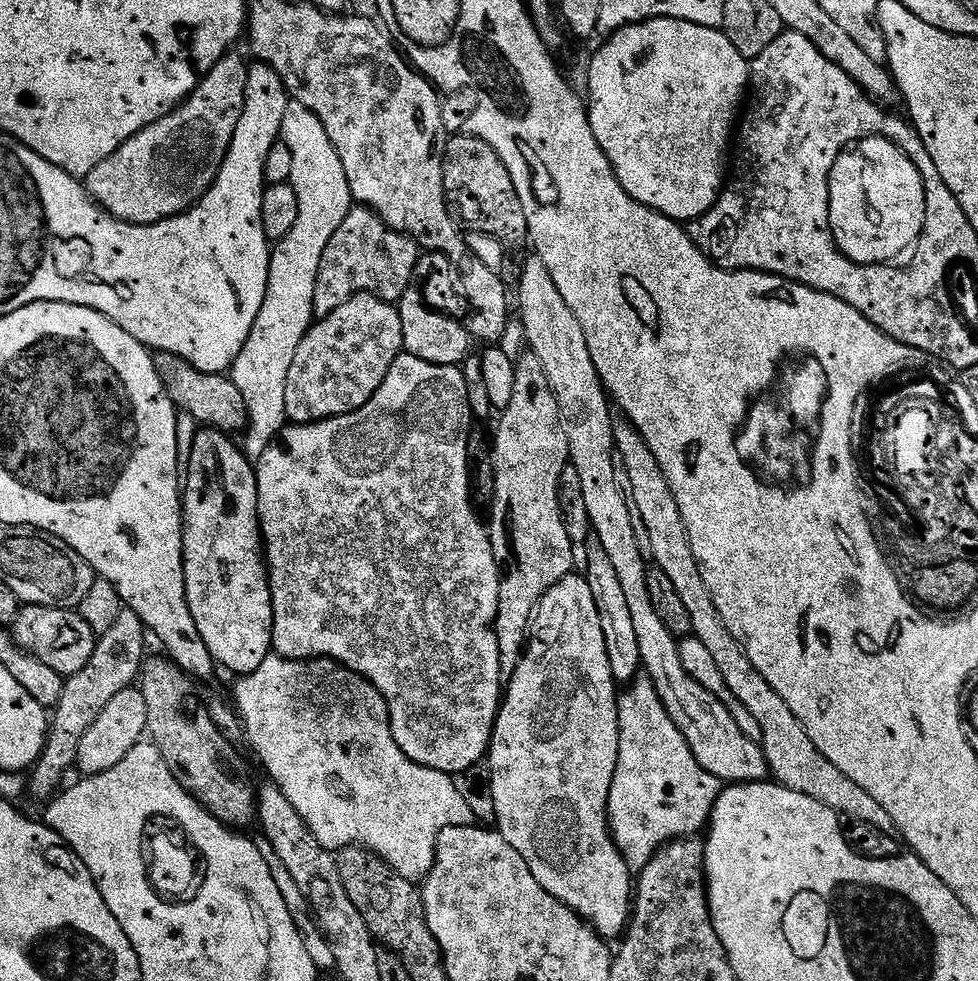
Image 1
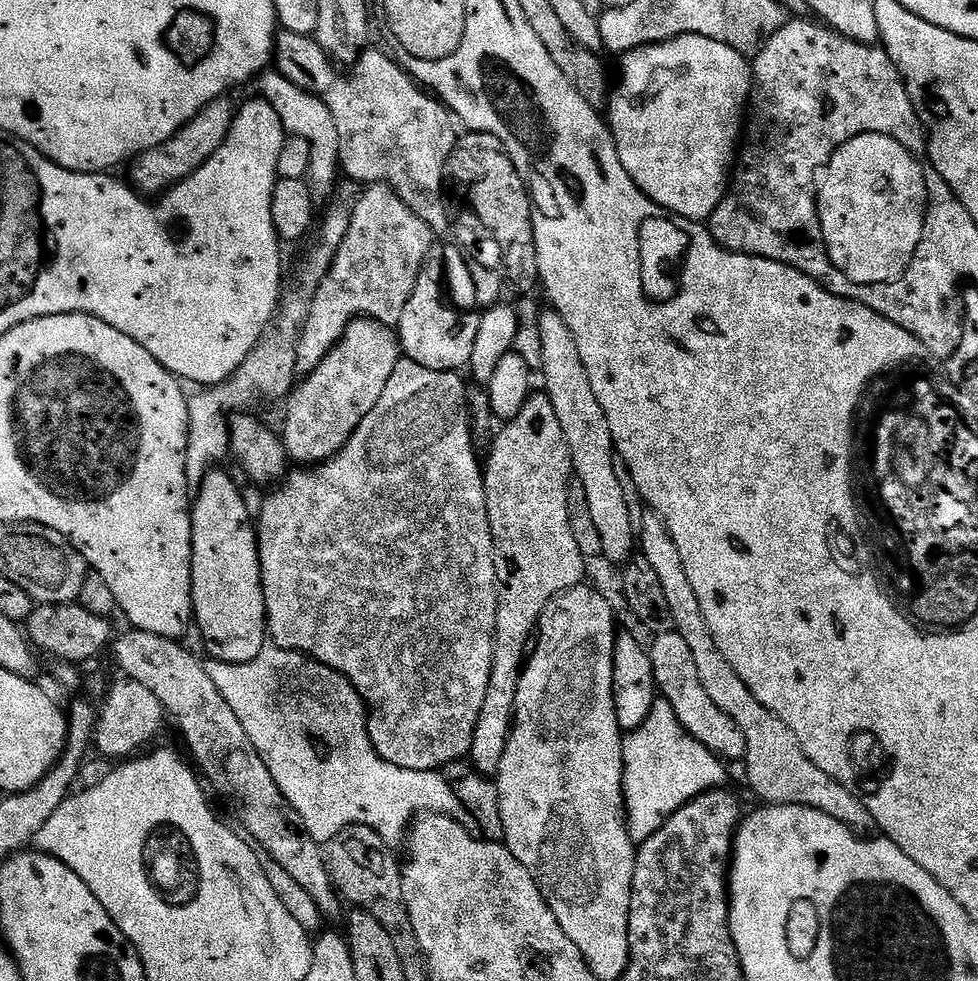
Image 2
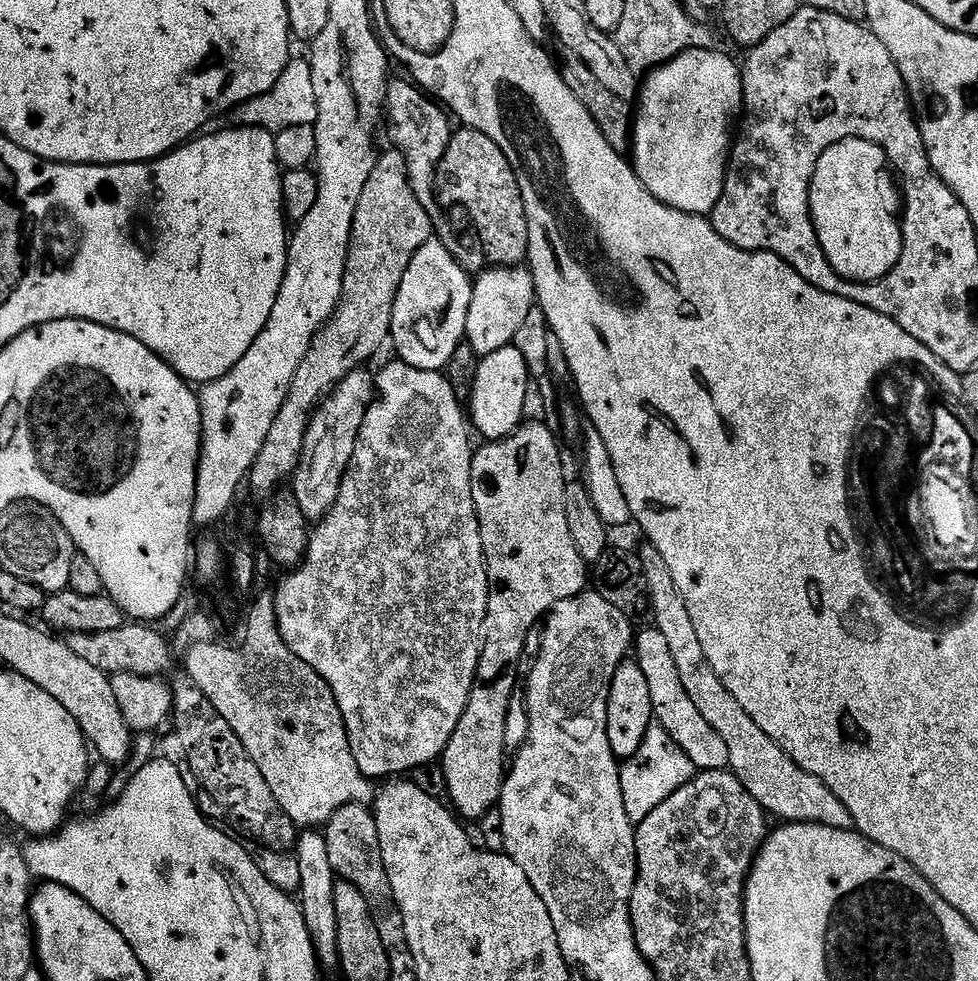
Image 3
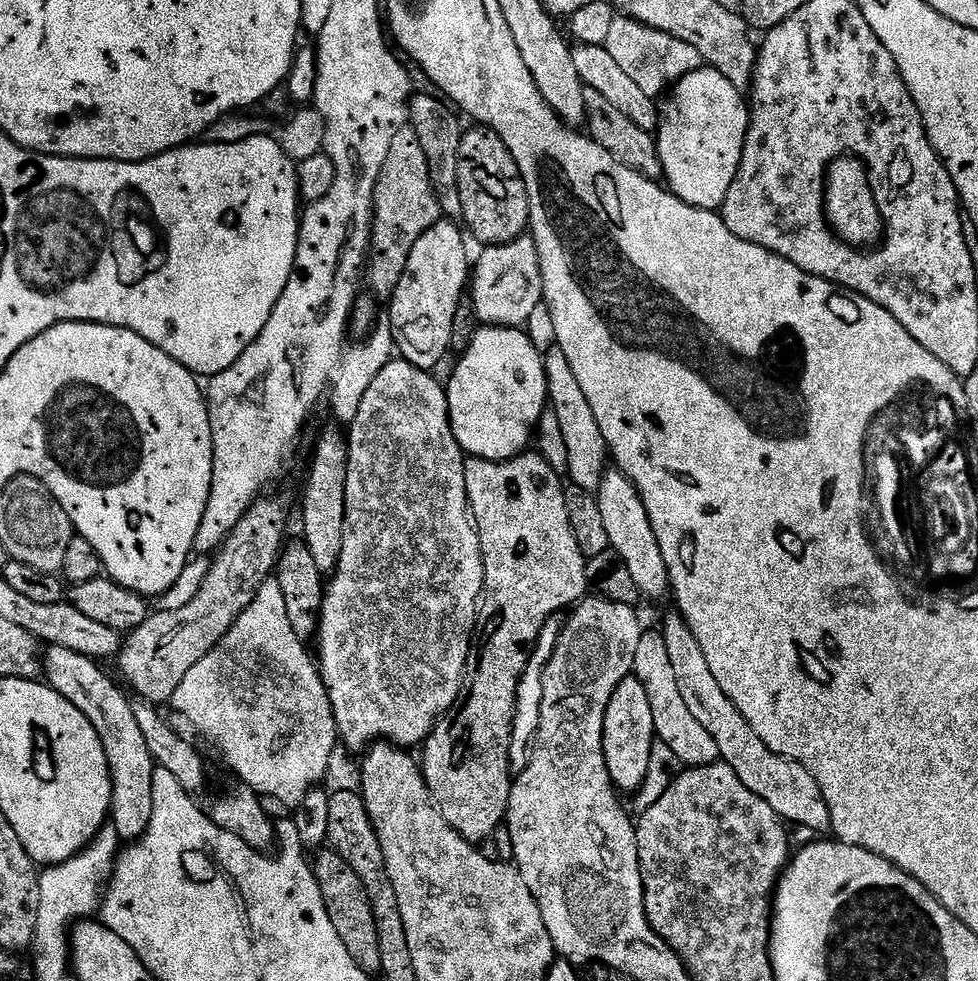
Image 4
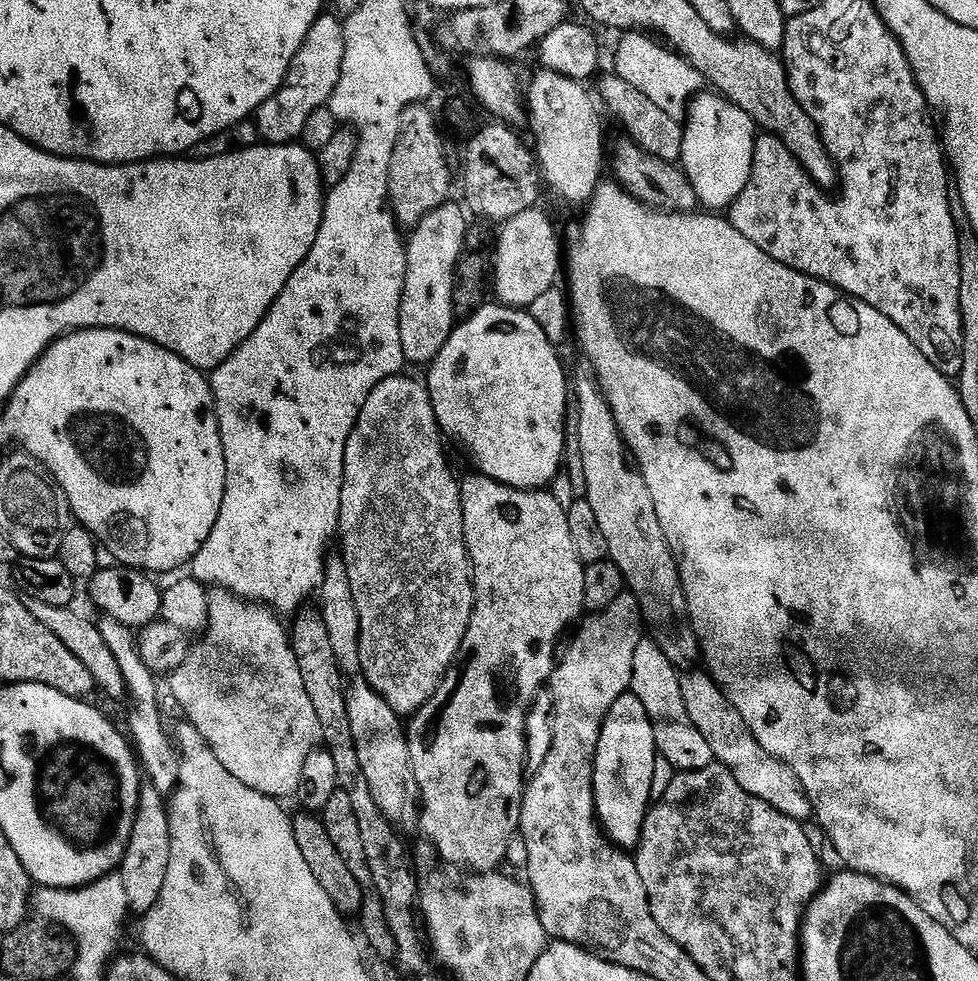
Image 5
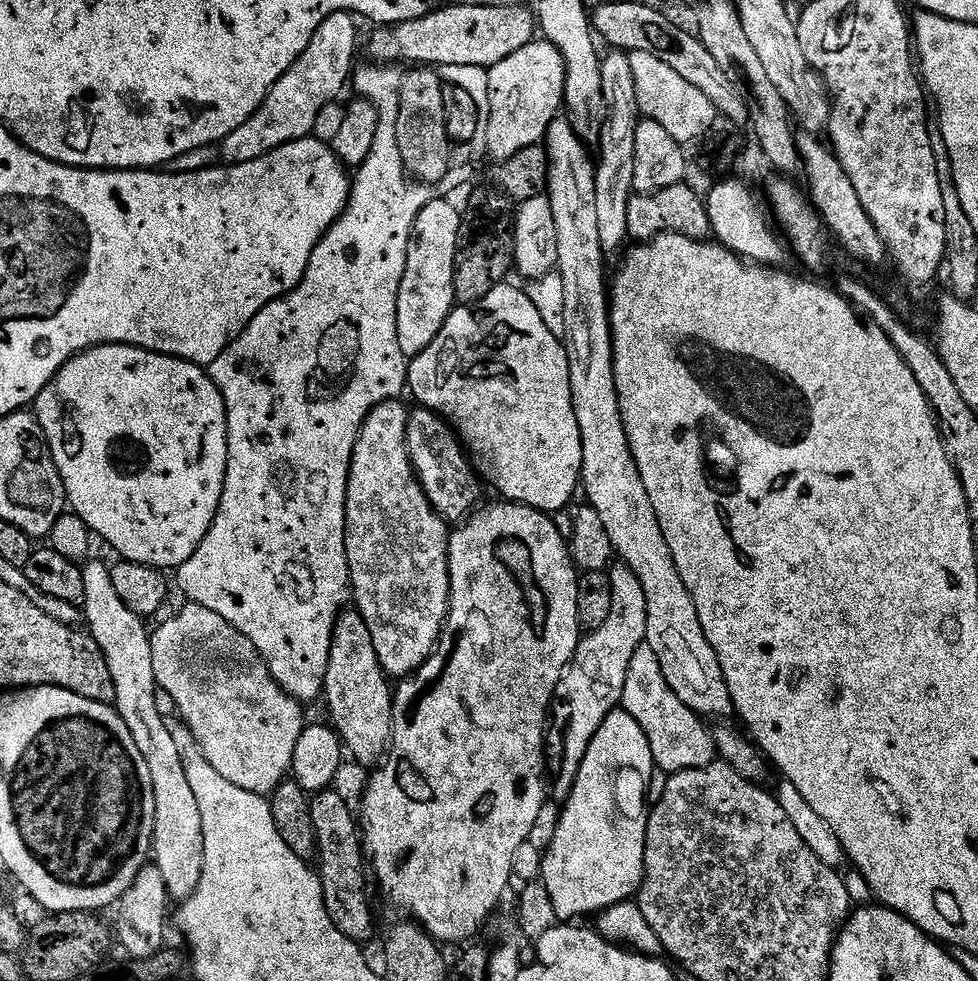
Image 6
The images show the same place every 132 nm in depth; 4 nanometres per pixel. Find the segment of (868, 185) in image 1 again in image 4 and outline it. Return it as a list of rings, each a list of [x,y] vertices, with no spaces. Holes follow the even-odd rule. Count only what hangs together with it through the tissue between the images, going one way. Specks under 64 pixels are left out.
[[[847,156],[830,164],[825,175],[824,210],[828,225],[844,243],[859,248],[877,245],[883,237],[879,201],[865,171],[863,161]]]

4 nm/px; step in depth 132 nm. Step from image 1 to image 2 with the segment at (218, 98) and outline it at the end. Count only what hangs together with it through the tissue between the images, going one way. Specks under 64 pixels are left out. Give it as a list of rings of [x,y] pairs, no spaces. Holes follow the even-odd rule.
[[[221,98],[207,104],[191,122],[176,136],[171,136],[157,148],[150,148],[140,153],[131,161],[132,180],[137,192],[148,198],[156,198],[168,191],[173,184],[182,182],[194,174],[222,146],[226,134],[232,125],[234,115],[233,105],[227,104],[227,99]]]

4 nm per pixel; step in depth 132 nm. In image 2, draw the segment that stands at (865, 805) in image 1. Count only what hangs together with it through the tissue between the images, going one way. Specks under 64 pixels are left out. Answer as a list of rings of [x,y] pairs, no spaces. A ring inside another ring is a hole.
[[[644,510],[638,516],[638,548],[646,562],[654,566],[658,582],[662,582],[662,594],[666,594],[666,606],[670,606],[673,629],[682,634],[683,641],[694,654],[698,682],[702,682],[707,703],[711,707],[713,704],[718,711],[725,712],[732,719],[731,723],[744,735],[742,761],[744,760],[744,768],[748,771],[749,786],[764,799],[761,801],[765,805],[810,806],[814,810],[822,810],[822,814],[830,814],[830,818],[842,822],[848,828],[860,830],[864,820],[866,824],[863,802],[850,790],[846,790],[846,786],[830,778],[830,774],[818,770],[818,766],[814,766],[810,758],[806,758],[791,730],[773,712],[766,710],[766,706],[762,706],[758,698],[750,694],[742,678],[734,674],[730,662],[726,662],[726,658],[722,658],[722,654],[714,646],[714,638],[696,605],[694,590],[690,590],[690,582],[681,566],[672,536],[668,533],[665,521],[651,510]]]

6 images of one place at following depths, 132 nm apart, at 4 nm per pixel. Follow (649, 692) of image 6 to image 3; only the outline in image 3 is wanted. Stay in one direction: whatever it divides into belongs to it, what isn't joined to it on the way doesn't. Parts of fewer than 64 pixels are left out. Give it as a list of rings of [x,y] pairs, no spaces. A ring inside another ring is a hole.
[[[648,626],[635,633],[634,659],[638,666],[642,666],[642,674],[650,689],[650,702],[655,723],[662,725],[682,750],[694,762],[700,772],[723,772],[730,762],[730,750],[726,750],[726,742],[722,742],[722,734],[698,714],[698,706],[690,702],[686,690],[682,686],[682,678],[678,676],[678,666],[674,664],[674,654],[670,654],[670,646],[666,642],[666,634],[654,626]]]

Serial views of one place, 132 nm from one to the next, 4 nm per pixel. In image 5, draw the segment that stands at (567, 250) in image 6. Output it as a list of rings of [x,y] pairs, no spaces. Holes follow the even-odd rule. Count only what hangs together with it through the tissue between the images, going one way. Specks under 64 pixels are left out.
[[[540,70],[528,84],[528,96],[526,92],[526,120],[529,125],[532,123],[536,135],[534,155],[543,183],[558,199],[579,206],[587,205],[592,199],[602,182],[600,171],[606,168],[601,109],[584,87],[581,81],[571,80],[560,72]],[[583,366],[574,372],[574,439],[580,444],[582,466],[585,467],[587,500],[598,518],[598,527],[606,537],[608,559],[622,570],[627,591],[640,603],[640,615],[656,641],[677,666],[688,664],[701,655],[696,631],[688,616],[688,603],[684,588],[680,585],[680,571],[662,534],[662,522],[658,522],[658,510],[654,510],[654,498],[626,455],[624,437],[616,424],[608,399],[600,390],[591,367]]]

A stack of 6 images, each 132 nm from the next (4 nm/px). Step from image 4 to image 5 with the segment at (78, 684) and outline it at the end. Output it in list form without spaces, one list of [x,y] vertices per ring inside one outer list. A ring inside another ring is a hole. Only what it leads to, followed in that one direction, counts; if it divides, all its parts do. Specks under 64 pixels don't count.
[[[144,786],[139,789],[139,804],[136,810],[136,817],[133,820],[132,833],[126,846],[124,861],[120,863],[119,874],[124,887],[124,898],[129,909],[132,908],[136,914],[143,914],[149,911],[156,904],[158,894],[162,890],[162,882],[166,880],[166,870],[170,866],[170,822],[168,821],[168,807],[161,792],[154,790],[151,786]]]

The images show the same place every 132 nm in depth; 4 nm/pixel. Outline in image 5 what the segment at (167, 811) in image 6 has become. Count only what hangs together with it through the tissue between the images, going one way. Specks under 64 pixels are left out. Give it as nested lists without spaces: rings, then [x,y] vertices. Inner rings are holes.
[[[107,618],[99,621],[98,627],[106,646],[110,646],[110,654],[114,654],[114,662],[118,662],[118,670],[124,679],[127,699],[132,699],[132,713],[128,716],[128,728],[135,755],[143,775],[148,775],[147,783],[161,794],[171,794],[176,788],[176,780],[182,771],[182,760],[176,757],[176,748],[170,737],[164,733],[164,724],[160,721],[160,708],[156,705],[157,677],[148,669],[146,662],[140,657],[140,645],[135,631],[122,626],[116,620]]]

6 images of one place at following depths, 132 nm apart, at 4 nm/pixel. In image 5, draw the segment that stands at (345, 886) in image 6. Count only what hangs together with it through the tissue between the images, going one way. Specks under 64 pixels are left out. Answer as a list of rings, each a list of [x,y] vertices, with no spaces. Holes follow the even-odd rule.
[[[337,790],[330,802],[326,802],[322,813],[322,819],[326,826],[326,834],[330,834],[330,842],[334,842],[338,854],[350,866],[350,874],[360,883],[360,888],[364,892],[364,905],[361,906],[358,913],[360,919],[360,928],[364,931],[364,936],[368,939],[368,944],[384,960],[390,962],[396,960],[396,948],[394,936],[387,926],[386,916],[383,914],[383,902],[379,897],[378,890],[375,889],[374,882],[371,881],[370,869],[366,864],[365,851],[362,848],[361,831],[358,830],[357,817],[354,815],[353,804],[350,802],[349,795]]]

